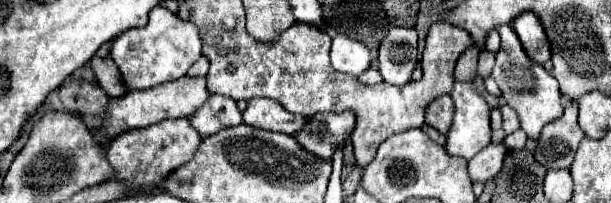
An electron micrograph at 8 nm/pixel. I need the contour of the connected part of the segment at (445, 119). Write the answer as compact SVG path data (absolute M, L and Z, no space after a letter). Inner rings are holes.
M442 95L426 107L426 125L434 127L442 135L446 135L452 125L452 113L454 113L454 103L452 103L450 95Z

